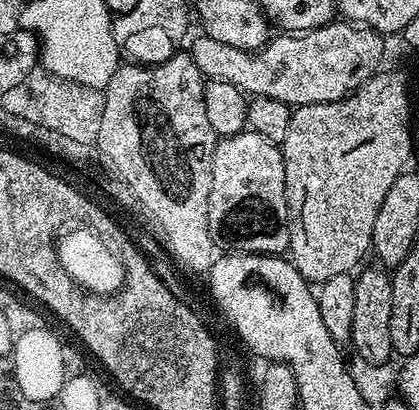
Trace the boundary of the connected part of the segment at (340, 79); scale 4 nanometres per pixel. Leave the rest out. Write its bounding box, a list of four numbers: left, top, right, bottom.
[191,20,386,108]

